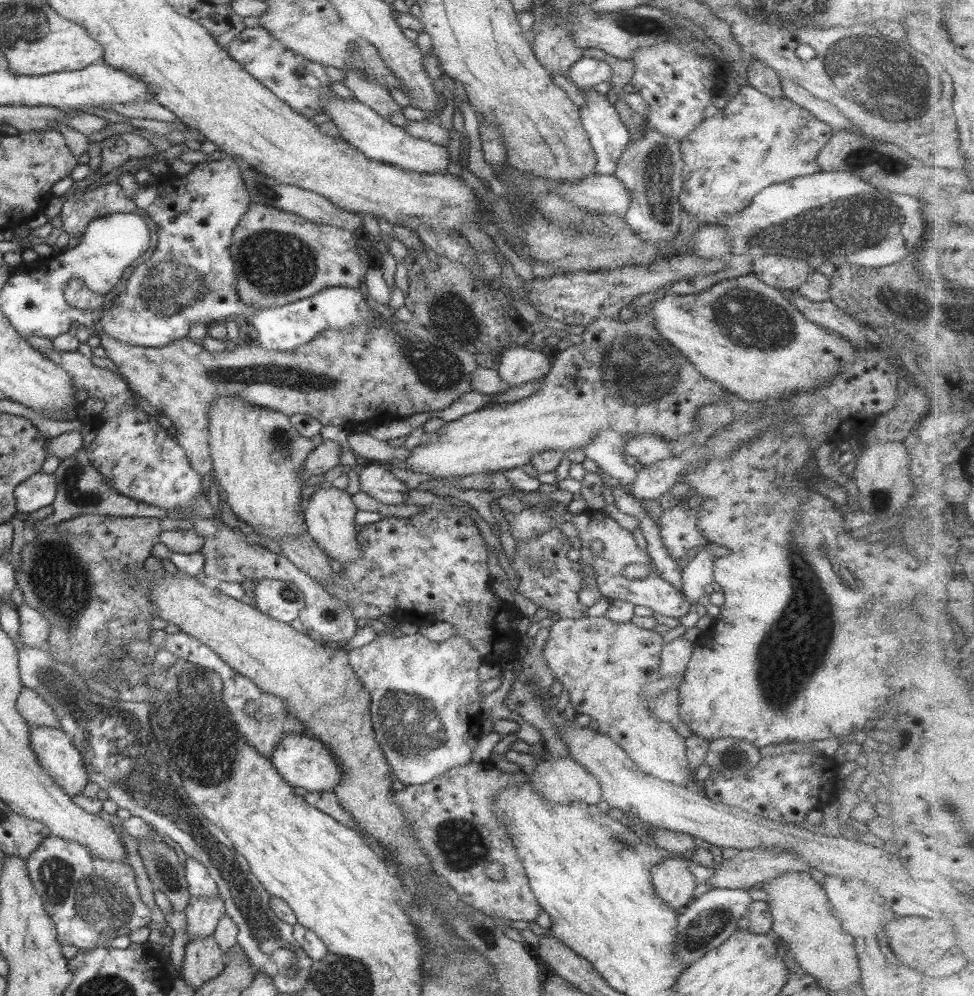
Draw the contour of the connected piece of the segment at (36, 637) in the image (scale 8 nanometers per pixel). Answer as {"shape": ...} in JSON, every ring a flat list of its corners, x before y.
{"shape":[[21,604,17,613,19,614,19,642,30,648,44,648,47,644,48,623,42,615,27,604]]}

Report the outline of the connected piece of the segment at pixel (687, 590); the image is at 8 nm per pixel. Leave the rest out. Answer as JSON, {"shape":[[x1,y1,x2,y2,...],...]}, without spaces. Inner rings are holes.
{"shape":[[704,549,681,569,681,590,689,602,690,609,696,609,699,598,705,594,707,586,713,581,714,559,716,557]]}

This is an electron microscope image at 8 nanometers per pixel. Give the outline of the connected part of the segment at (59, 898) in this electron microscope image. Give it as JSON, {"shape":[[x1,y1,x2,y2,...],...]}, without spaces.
{"shape":[[52,835,46,837,26,860,30,879,42,898,44,910,54,921,62,945,77,946,79,949,104,947,113,938,129,935,151,920,151,911,141,901,135,873,128,862,106,862,90,854,85,846]]}

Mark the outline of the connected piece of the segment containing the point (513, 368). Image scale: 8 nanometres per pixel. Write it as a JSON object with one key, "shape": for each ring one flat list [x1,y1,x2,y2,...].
{"shape":[[532,346,506,349,500,357,500,378,512,387,544,377,553,365,550,357]]}

